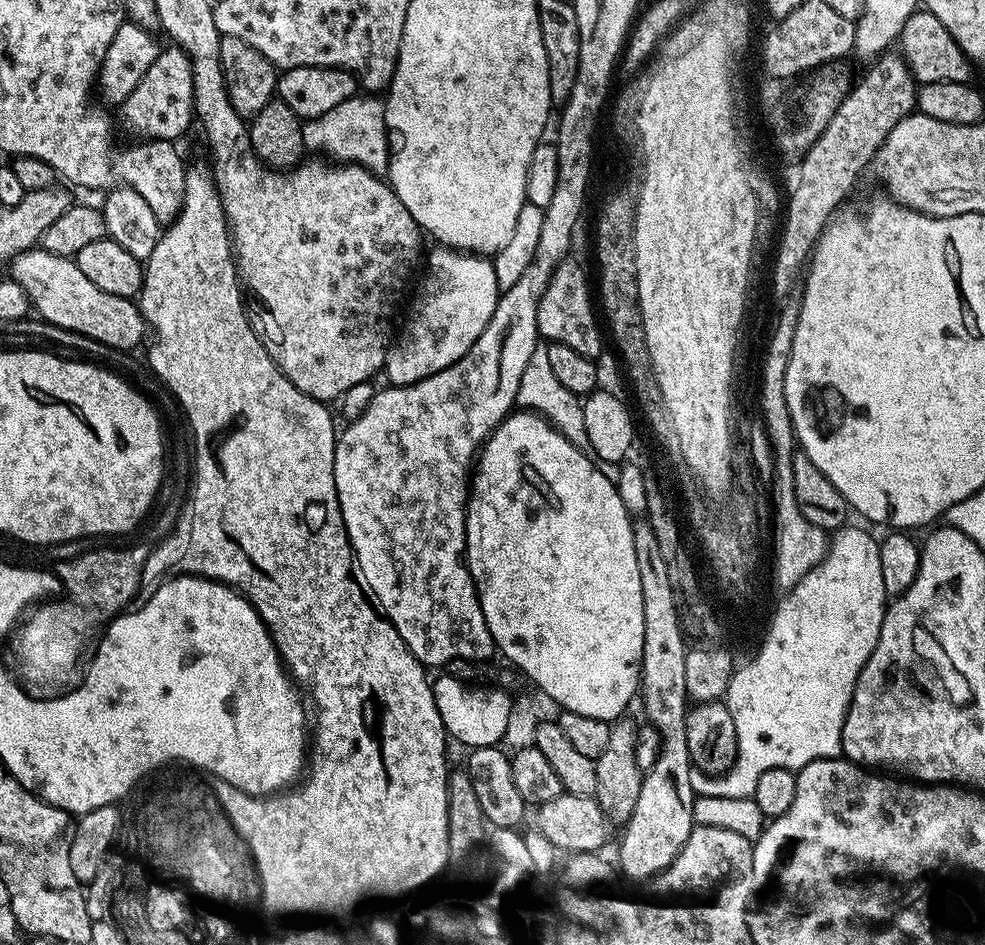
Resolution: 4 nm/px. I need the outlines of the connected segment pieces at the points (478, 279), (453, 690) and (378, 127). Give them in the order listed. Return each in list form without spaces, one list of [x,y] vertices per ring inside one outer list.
[[[436,246],[433,249],[426,256],[428,269],[412,300],[412,317],[404,340],[397,339],[388,350],[387,383],[397,388],[430,378],[430,374],[438,374],[438,370],[446,370],[446,366],[458,362],[474,346],[478,334],[486,330],[486,322],[490,322],[496,301],[500,299],[502,290],[494,278],[491,259],[455,248]]]
[[[441,674],[440,677],[431,681],[432,693],[434,694],[434,706],[438,706],[438,714],[442,714],[445,733],[453,741],[465,744],[465,749],[473,748],[495,748],[501,743],[506,734],[506,724],[509,721],[513,697],[505,689],[499,686],[487,686],[479,688],[481,685],[476,682],[465,682],[459,680],[457,676]]]
[[[357,94],[346,102],[338,102],[334,110],[313,120],[303,121],[302,138],[305,149],[321,148],[329,157],[346,164],[361,164],[371,172],[388,171],[388,127],[384,121],[383,103],[375,95]]]

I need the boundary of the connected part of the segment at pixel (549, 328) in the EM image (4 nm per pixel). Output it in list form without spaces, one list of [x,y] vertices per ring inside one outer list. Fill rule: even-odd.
[[[572,258],[560,261],[538,302],[538,330],[545,341],[571,346],[573,350],[578,350],[578,354],[586,354],[593,358],[599,356],[605,347],[605,337],[602,335],[598,312],[594,307],[594,296],[593,293],[592,296],[588,293],[588,276],[584,273],[583,266],[575,264]]]

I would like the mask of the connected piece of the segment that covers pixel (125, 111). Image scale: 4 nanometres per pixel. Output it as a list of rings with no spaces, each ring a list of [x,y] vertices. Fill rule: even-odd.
[[[168,46],[161,50],[158,58],[154,58],[150,70],[146,70],[142,82],[138,82],[138,86],[134,86],[130,98],[126,98],[126,102],[119,105],[118,112],[124,119],[125,126],[136,135],[133,137],[143,138],[144,140],[179,141],[179,136],[191,124],[194,124],[194,78],[192,77],[192,60],[188,53],[175,46]]]

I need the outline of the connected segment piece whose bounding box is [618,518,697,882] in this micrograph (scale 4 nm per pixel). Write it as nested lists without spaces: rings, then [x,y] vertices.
[[[640,518],[632,525],[632,533],[634,534],[634,554],[638,558],[638,578],[642,578],[642,618],[644,619],[644,645],[642,646],[642,666],[640,667],[640,686],[638,689],[639,699],[644,699],[644,712],[648,715],[647,723],[658,730],[660,735],[660,753],[654,762],[654,766],[650,766],[650,770],[644,773],[644,781],[642,782],[642,791],[638,793],[638,803],[634,806],[634,814],[630,814],[627,824],[623,825],[622,832],[624,837],[620,840],[620,864],[618,860],[618,868],[625,872],[632,880],[651,881],[652,877],[658,875],[662,870],[666,870],[666,866],[670,866],[670,862],[674,862],[674,858],[682,850],[682,846],[686,842],[686,838],[690,838],[694,827],[692,811],[694,810],[695,800],[697,798],[696,791],[690,786],[690,774],[693,772],[692,759],[690,758],[690,750],[688,749],[688,739],[686,738],[686,718],[690,701],[688,699],[688,691],[686,690],[686,637],[683,629],[680,627],[680,614],[676,605],[676,597],[674,590],[671,589],[669,574],[666,571],[666,565],[662,562],[661,551],[658,550],[657,539],[654,538],[654,532],[649,526],[647,519]]]

